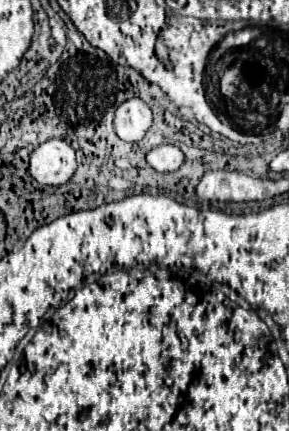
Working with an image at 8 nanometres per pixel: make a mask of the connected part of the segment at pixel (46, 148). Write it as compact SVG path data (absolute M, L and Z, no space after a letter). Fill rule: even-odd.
M62 139L38 145L30 155L30 175L42 185L64 185L76 171L76 153Z

